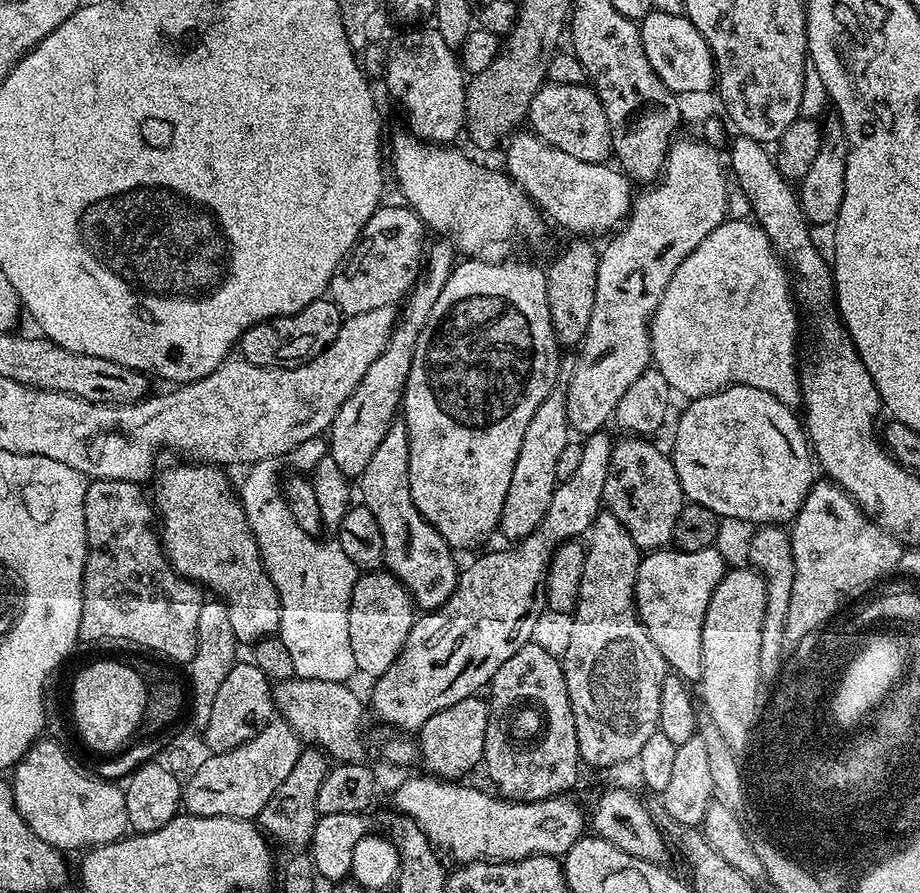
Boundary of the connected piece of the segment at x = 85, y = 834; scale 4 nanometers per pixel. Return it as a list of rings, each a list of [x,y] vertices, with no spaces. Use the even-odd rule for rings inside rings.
[[[37,739],[10,772],[12,803],[15,811],[22,814],[26,826],[30,826],[30,830],[34,830],[34,834],[42,838],[42,842],[50,842],[50,846],[61,850],[69,850],[68,848],[87,850],[95,848],[98,844],[113,844],[115,840],[123,840],[129,831],[123,787],[119,783],[101,779],[96,774],[87,776],[64,753],[64,748],[58,741],[44,739]]]

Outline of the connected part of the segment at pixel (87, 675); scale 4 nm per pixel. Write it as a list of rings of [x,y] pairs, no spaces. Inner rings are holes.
[[[96,660],[93,662],[93,664],[86,665],[85,668],[82,669],[81,672],[78,673],[72,680],[72,720],[74,723],[76,723],[76,728],[78,731],[80,731],[81,738],[84,739],[85,742],[88,743],[89,746],[96,752],[106,752],[102,754],[119,753],[121,749],[123,749],[125,745],[129,743],[127,740],[130,739],[132,735],[137,735],[140,723],[142,722],[142,714],[146,710],[148,689],[149,685],[147,683],[144,684],[143,678],[140,677],[139,674],[136,673],[135,670],[128,664],[119,664],[119,662],[116,660]]]

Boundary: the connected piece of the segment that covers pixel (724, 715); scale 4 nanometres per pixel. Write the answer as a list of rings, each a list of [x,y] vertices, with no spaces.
[[[751,566],[725,571],[722,582],[706,606],[706,618],[702,622],[702,674],[698,681],[698,700],[703,711],[708,712],[719,733],[733,750],[749,746],[753,739],[757,713],[760,706],[760,659],[762,658],[762,620],[766,618],[766,582]]]

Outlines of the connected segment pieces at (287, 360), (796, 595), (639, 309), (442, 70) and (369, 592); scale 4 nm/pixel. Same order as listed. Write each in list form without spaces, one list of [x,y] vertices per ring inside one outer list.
[[[321,298],[289,316],[275,316],[273,320],[263,320],[250,326],[242,334],[238,352],[242,359],[254,366],[291,368],[294,364],[305,364],[310,358],[322,354],[322,350],[338,338],[341,323],[339,306],[331,298]]]
[[[827,478],[821,481],[813,483],[790,524],[794,590],[790,590],[790,614],[786,614],[784,631],[789,641],[822,627],[855,592],[900,567],[900,541],[878,527],[838,485]]]
[[[700,138],[678,140],[668,151],[668,159],[658,183],[645,187],[644,193],[641,196],[639,193],[633,199],[628,219],[600,252],[594,314],[590,314],[590,326],[586,326],[584,343],[579,349],[580,357],[576,360],[576,369],[568,380],[568,388],[566,387],[568,426],[573,433],[599,432],[605,427],[607,420],[611,421],[615,417],[622,394],[626,394],[626,390],[630,390],[630,386],[638,382],[638,378],[652,364],[652,339],[648,326],[652,323],[656,307],[662,302],[670,278],[674,278],[674,270],[682,266],[682,262],[695,250],[698,242],[706,238],[706,234],[710,234],[719,224],[729,219],[730,176],[726,171],[725,161],[724,164],[720,161],[721,153]]]
[[[428,26],[422,30],[412,28],[396,37],[386,50],[386,66],[384,76],[386,86],[391,96],[406,110],[408,114],[407,127],[412,135],[432,143],[450,144],[465,127],[465,90],[467,88],[466,74],[455,49],[447,46],[442,34]]]
[[[368,570],[357,579],[352,597],[348,621],[350,622],[350,648],[353,651],[357,671],[375,680],[381,677],[405,644],[414,623],[412,596],[404,589],[404,583],[387,570]]]

